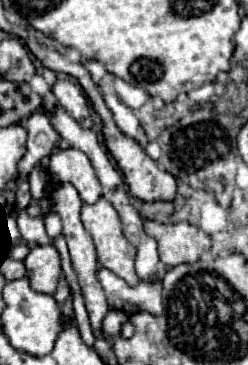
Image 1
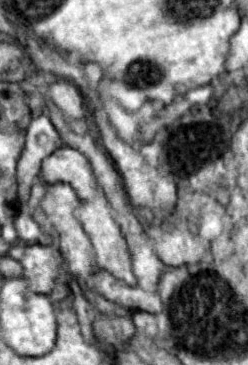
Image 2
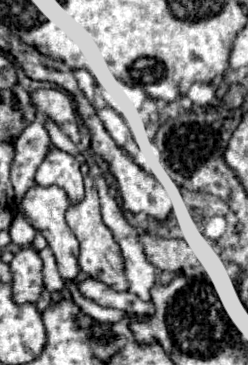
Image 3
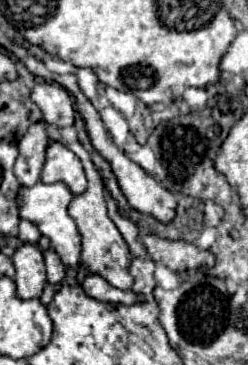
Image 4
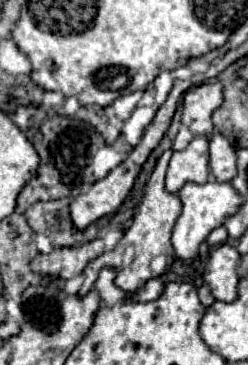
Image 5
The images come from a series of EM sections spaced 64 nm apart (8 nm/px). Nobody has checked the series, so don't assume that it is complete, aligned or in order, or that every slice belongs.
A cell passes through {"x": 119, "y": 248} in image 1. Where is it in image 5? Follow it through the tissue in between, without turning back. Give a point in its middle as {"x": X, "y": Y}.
{"x": 150, "y": 234}

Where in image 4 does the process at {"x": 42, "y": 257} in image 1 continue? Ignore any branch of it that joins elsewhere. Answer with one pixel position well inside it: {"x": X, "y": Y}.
{"x": 30, "y": 270}

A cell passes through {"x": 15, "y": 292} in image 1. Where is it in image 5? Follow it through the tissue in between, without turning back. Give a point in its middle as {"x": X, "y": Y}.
{"x": 237, "y": 330}

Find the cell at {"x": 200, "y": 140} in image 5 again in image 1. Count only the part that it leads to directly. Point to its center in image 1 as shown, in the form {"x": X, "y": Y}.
{"x": 69, "y": 165}

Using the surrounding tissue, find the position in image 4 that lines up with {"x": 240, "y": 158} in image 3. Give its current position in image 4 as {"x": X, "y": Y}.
{"x": 239, "y": 159}

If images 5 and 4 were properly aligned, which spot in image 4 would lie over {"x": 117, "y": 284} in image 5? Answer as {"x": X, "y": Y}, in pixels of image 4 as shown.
{"x": 130, "y": 284}

